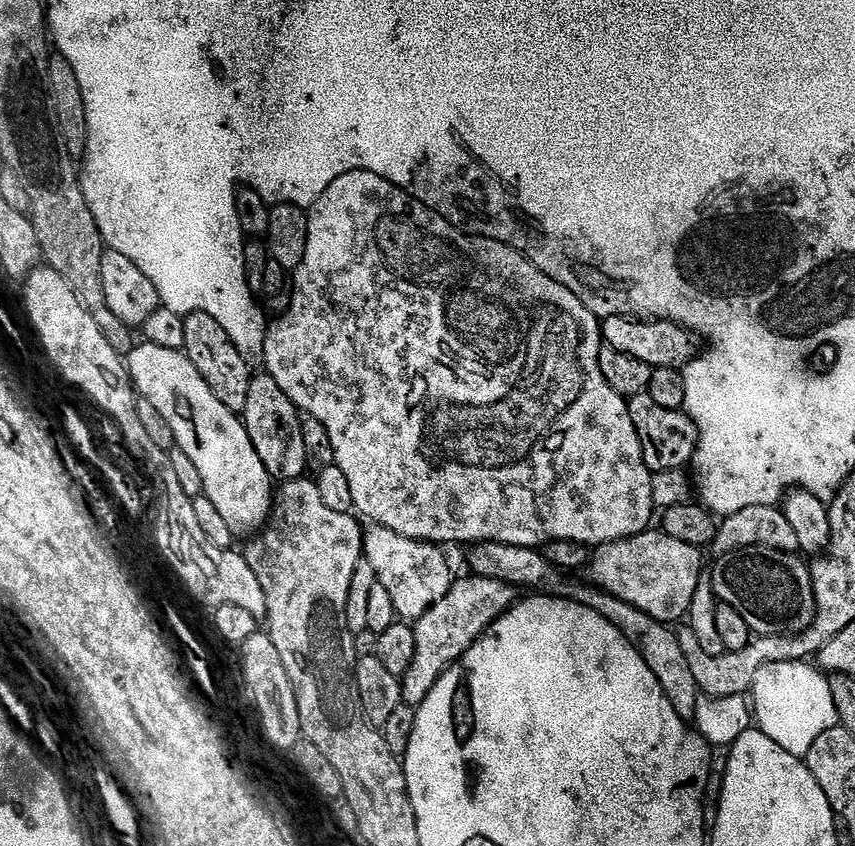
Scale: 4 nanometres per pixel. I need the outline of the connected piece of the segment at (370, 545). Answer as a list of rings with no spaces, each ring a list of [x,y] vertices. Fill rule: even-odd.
[[[369,523],[363,529],[364,545],[362,556],[366,561],[366,568],[373,572],[375,583],[386,588],[393,602],[395,615],[402,621],[414,622],[419,619],[429,605],[441,600],[452,588],[454,575],[448,564],[428,564],[432,556],[440,560],[444,556],[443,547],[430,544],[427,540],[415,540],[406,538],[394,530],[390,530],[381,524]],[[400,544],[408,548],[408,552],[400,552]]]

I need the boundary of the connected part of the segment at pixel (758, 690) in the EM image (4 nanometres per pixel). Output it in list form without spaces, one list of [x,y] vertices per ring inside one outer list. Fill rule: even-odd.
[[[776,661],[775,663],[762,664],[754,673],[749,689],[750,707],[753,719],[767,740],[772,740],[794,757],[803,759],[810,746],[820,734],[839,725],[836,707],[832,700],[827,677],[815,666],[808,665],[807,661]]]

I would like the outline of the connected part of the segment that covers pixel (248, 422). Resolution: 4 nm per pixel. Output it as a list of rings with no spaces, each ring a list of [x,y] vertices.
[[[262,372],[252,378],[242,419],[271,478],[278,482],[297,480],[305,473],[308,452],[300,428],[299,409],[268,373]]]

